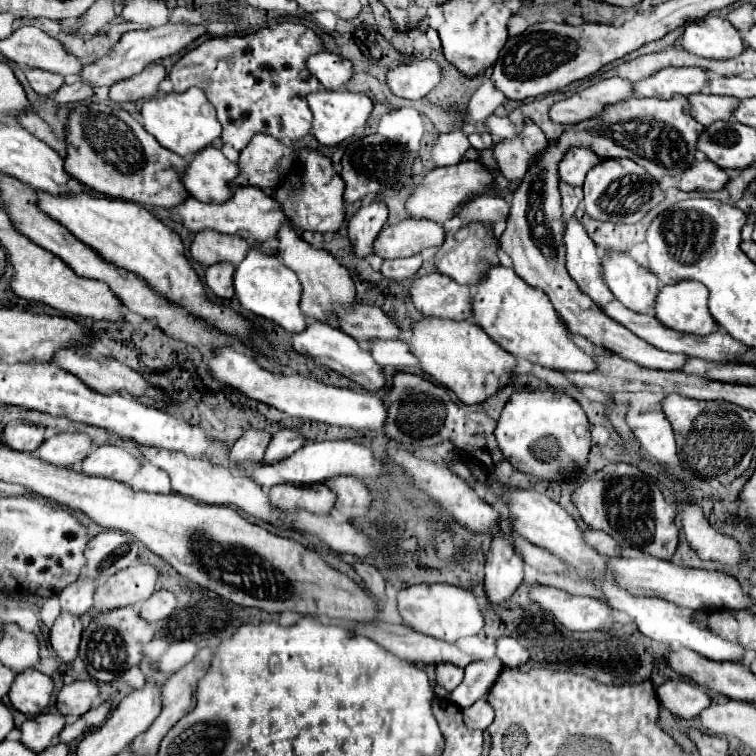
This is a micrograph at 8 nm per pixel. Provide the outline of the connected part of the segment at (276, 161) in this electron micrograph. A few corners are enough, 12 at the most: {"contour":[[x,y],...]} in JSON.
{"contour":[[257,133],[239,153],[233,187],[271,189],[295,149]]}

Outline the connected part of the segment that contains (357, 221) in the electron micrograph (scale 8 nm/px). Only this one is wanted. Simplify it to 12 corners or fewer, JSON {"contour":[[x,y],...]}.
{"contour":[[373,201],[349,219],[357,257],[373,255],[387,221],[387,205]]}

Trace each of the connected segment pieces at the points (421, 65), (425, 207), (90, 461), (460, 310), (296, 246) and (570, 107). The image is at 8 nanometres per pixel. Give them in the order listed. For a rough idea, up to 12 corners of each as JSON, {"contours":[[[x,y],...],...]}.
{"contours":[[[433,59],[401,61],[387,87],[403,99],[423,99],[443,81]],[[479,161],[439,167],[405,209],[443,225],[493,185]],[[103,445],[79,471],[125,483],[143,461],[123,447]],[[447,275],[415,277],[409,287],[417,311],[467,319],[471,295]],[[291,227],[277,233],[279,257],[303,285],[301,311],[335,323],[355,285],[333,255]],[[605,79],[551,105],[561,125],[591,119],[631,97],[627,79]]]}

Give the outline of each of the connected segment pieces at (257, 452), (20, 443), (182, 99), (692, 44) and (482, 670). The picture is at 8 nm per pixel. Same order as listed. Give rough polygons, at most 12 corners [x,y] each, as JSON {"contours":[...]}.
{"contours":[[[245,431],[231,447],[231,461],[263,459],[269,431]],[[27,421],[5,425],[1,441],[13,451],[35,453],[45,427]],[[197,87],[147,99],[143,127],[191,157],[221,137]],[[727,19],[689,23],[679,47],[691,55],[729,59],[745,49]],[[497,657],[470,663],[450,693],[461,709],[489,693],[503,665]]]}

